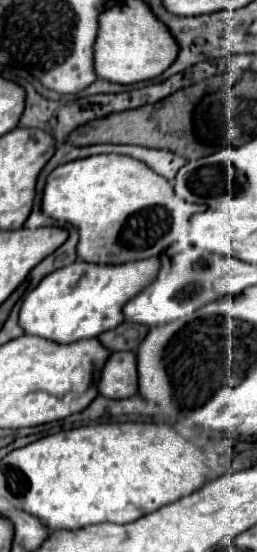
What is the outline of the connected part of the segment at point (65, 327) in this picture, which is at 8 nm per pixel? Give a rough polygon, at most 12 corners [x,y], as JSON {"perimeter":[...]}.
{"perimeter":[[158,257],[46,275],[20,309],[26,335],[54,343],[118,327]]}

